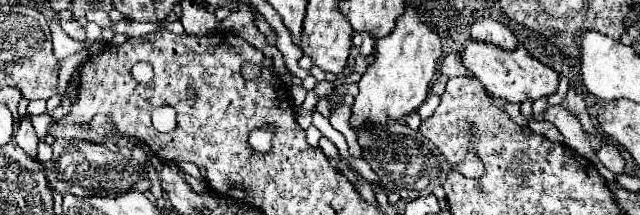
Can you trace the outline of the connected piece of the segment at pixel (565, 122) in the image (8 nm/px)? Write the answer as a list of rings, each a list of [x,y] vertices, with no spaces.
[[[551,105],[551,107],[545,109],[543,119],[551,121],[561,131],[561,135],[565,139],[565,145],[573,147],[579,155],[587,157],[589,161],[595,159],[595,149],[593,149],[593,145],[589,141],[589,135],[583,131],[579,119],[575,115],[571,115],[567,107]]]

